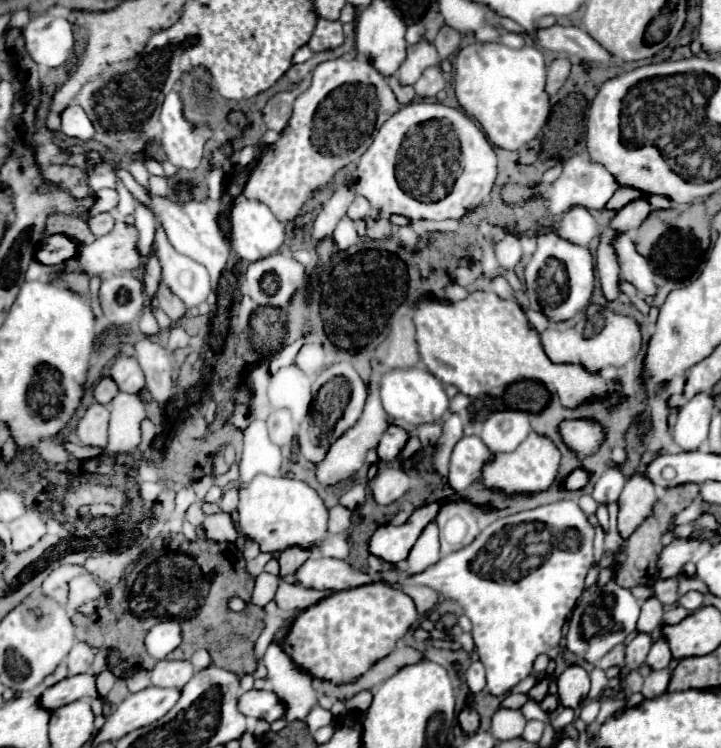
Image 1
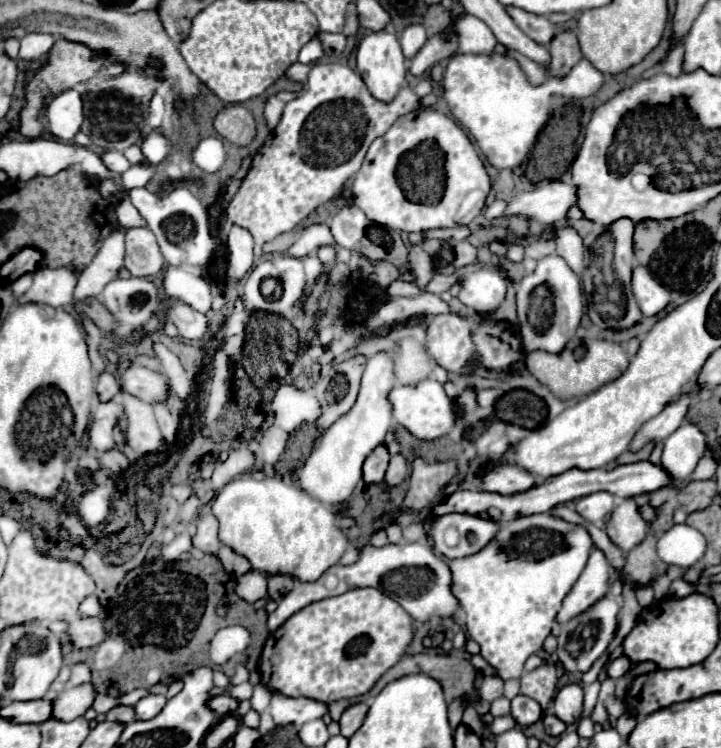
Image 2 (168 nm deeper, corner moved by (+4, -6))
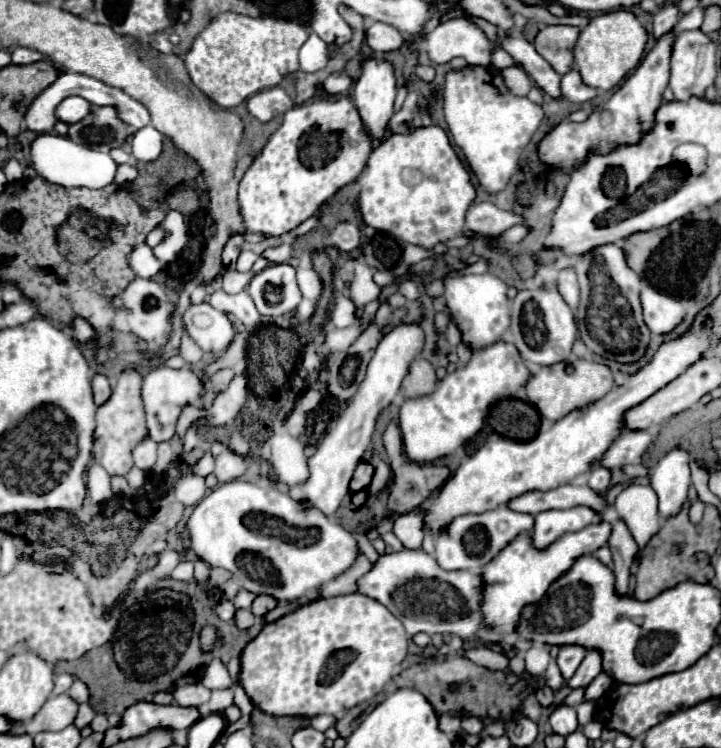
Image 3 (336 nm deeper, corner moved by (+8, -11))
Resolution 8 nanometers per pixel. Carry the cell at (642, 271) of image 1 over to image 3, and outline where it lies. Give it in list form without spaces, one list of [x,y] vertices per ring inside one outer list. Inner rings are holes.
[[[652,286],[640,292],[644,322],[652,334],[666,334],[684,318],[684,308],[676,298],[660,294]]]

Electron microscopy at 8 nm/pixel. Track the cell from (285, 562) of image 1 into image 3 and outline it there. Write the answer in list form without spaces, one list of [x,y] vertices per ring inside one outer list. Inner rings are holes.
[[[262,594],[262,596],[256,596],[256,600],[252,604],[252,612],[254,612],[254,616],[262,618],[266,612],[270,612],[272,608],[276,608],[276,604],[278,604],[278,600],[274,596]]]

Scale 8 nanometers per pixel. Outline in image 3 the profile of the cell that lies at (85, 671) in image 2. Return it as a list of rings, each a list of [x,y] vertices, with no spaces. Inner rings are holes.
[[[76,678],[76,680],[72,682],[68,694],[70,694],[76,702],[86,702],[86,700],[88,700],[88,686],[86,686],[82,680]]]

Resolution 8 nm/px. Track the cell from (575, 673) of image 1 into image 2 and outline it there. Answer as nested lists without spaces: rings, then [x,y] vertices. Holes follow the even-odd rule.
[[[566,685],[558,691],[554,699],[554,715],[566,725],[576,723],[582,715],[582,687]]]

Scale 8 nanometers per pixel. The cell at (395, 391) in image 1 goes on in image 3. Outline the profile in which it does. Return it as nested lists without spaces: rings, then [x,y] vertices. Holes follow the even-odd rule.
[[[494,342],[486,348],[474,350],[470,362],[464,368],[450,372],[432,394],[420,398],[408,398],[400,406],[400,430],[404,438],[404,450],[410,460],[432,462],[440,456],[452,454],[460,444],[472,438],[484,422],[488,406],[526,384],[530,372],[520,360],[514,344]]]

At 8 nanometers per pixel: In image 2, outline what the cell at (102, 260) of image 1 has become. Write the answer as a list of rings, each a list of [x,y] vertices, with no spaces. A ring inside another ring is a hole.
[[[70,267],[38,269],[34,273],[32,287],[20,297],[20,303],[44,303],[52,307],[66,307],[72,301],[80,271]]]

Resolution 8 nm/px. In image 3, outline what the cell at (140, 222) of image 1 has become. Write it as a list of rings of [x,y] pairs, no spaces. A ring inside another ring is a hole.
[[[140,244],[140,246],[134,246],[134,250],[130,252],[130,268],[140,278],[152,278],[160,272],[162,266],[158,258],[152,254],[152,248],[148,244]]]

